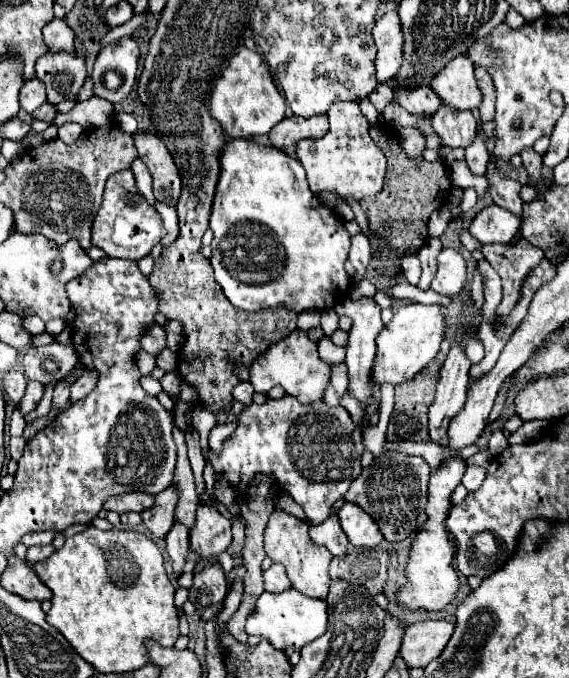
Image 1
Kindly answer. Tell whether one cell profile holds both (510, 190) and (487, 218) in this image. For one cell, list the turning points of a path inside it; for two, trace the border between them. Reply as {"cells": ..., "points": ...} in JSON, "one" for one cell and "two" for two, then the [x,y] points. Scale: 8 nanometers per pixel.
{"cells":"two","points":[[494,204],[502,206],[504,209],[510,211],[510,213],[516,214],[519,218],[522,219]]}

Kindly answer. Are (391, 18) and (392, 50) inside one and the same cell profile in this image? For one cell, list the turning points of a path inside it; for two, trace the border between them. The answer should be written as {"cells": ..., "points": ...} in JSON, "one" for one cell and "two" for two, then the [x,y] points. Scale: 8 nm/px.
{"cells":"one","points":[[392,34]]}

